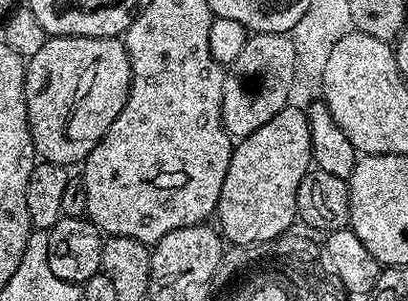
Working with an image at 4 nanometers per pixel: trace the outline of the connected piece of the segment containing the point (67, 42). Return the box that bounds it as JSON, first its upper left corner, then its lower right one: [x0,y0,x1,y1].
[25,36,132,165]

